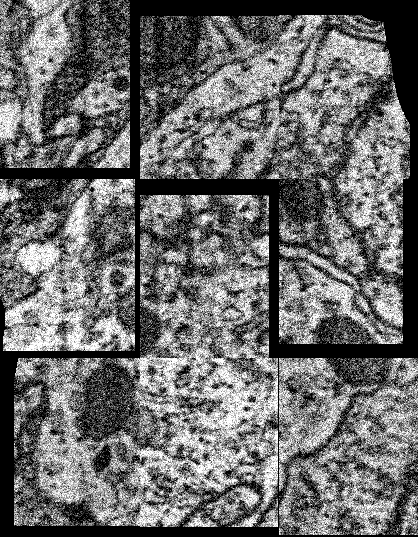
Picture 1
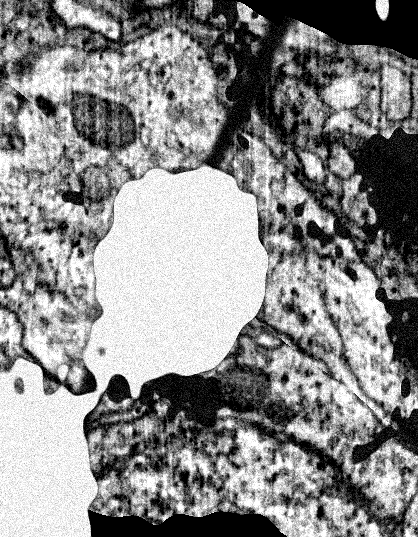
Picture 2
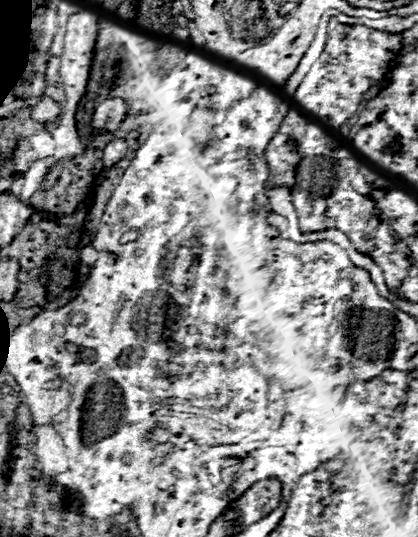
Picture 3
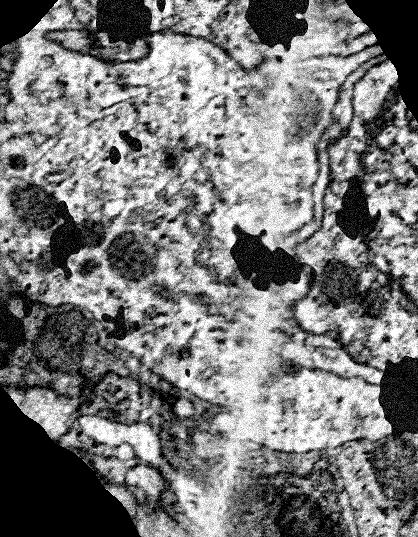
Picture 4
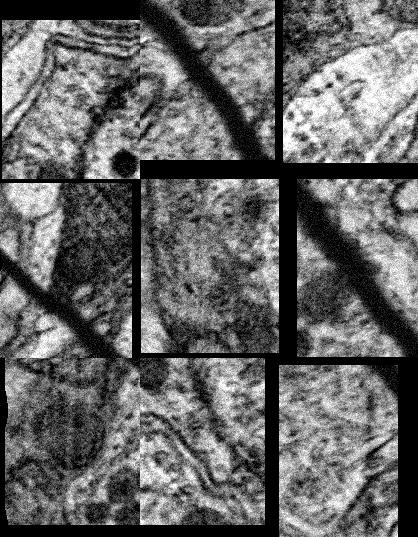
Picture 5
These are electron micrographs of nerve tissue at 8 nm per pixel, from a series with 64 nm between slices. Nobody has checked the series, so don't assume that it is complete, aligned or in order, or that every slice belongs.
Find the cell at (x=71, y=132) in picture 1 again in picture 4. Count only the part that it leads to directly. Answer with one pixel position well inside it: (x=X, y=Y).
(x=209, y=444)

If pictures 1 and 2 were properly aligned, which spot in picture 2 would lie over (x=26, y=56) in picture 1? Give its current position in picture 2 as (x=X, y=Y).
(x=417, y=128)

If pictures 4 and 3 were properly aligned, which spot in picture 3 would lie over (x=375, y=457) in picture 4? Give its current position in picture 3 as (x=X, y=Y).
(x=235, y=37)

